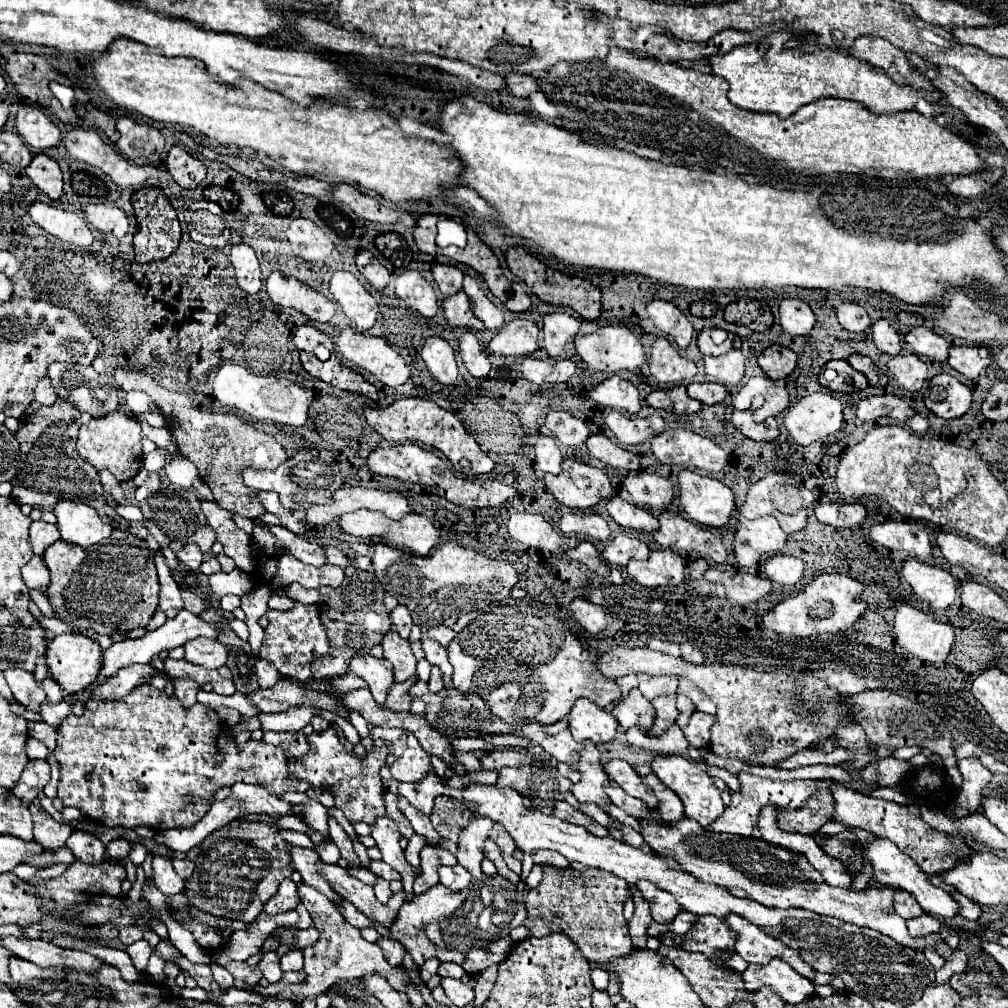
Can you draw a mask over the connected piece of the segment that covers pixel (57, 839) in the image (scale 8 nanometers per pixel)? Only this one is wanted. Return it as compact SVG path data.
M36 798L30 806L32 818L34 818L34 840L42 844L46 850L62 848L66 838L72 834L72 828L68 824L58 824L52 820L52 816L40 806L40 800Z

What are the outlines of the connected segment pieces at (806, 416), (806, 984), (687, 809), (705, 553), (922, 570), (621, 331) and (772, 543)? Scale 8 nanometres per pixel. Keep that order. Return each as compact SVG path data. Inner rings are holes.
M826 392L804 396L788 408L784 426L796 444L808 446L840 430L842 402Z
M780 958L772 960L766 966L750 964L742 974L742 980L744 980L744 990L758 992L760 988L770 986L788 1004L798 1004L814 996L814 984L802 978L790 966L786 966L786 962L782 962Z
M656 756L652 760L652 772L660 778L662 784L666 784L668 788L672 788L678 798L684 804L684 814L686 818L696 820L700 826L710 826L722 812L724 812L724 804L720 798L720 792L714 788L712 778L702 770L702 766L694 760L682 758L682 756Z
M664 510L658 516L660 528L652 532L654 540L662 548L670 548L676 552L688 552L706 558L712 564L724 564L728 552L718 536L714 536L708 528L682 518L678 512Z
M906 558L902 570L912 590L932 608L948 608L954 604L958 596L958 582L950 572L924 564L918 558Z
M604 326L592 334L576 336L574 346L588 368L608 374L636 370L646 360L640 340L626 326Z
M738 516L736 536L734 536L734 556L740 566L750 568L750 564L758 564L760 560L780 552L786 546L786 532L774 522L768 520L748 520Z

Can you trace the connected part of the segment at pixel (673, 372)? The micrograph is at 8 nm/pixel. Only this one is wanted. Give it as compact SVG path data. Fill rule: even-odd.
M656 338L650 354L650 374L662 384L680 384L696 376L696 364L682 358L666 338Z

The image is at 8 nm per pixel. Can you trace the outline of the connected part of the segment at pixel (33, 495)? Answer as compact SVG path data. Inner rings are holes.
M14 488L12 500L18 502L18 504L30 504L30 506L36 506L36 508L46 508L46 506L52 508L58 498L54 498L54 496L50 496L50 494L48 494L48 496L38 494L38 492L32 492L32 490L28 490L28 488Z

